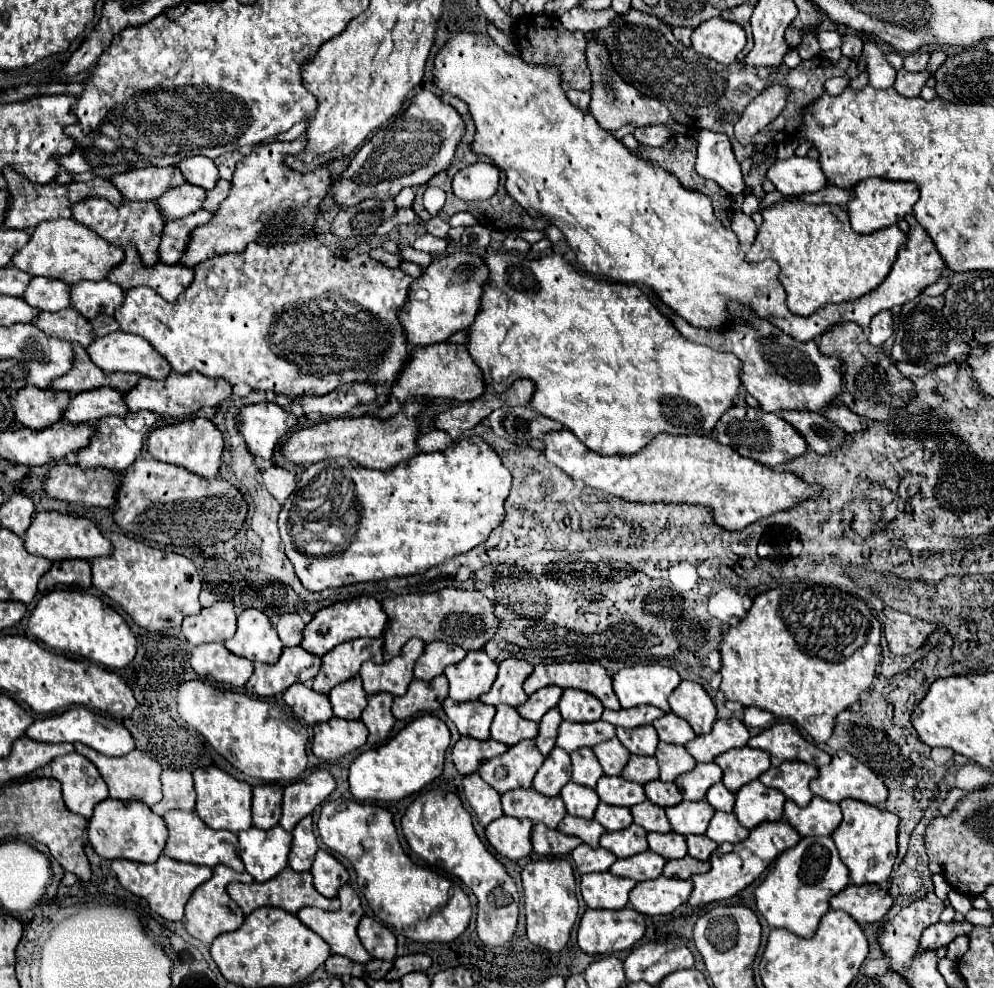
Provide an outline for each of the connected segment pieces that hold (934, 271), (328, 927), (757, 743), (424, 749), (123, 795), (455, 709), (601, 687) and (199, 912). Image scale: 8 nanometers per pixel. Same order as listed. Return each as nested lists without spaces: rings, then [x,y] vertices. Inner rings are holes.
[[[470,31],[450,33],[434,59],[434,85],[440,91],[456,95],[468,105],[470,117],[476,127],[470,149],[478,155],[490,157],[498,169],[506,171],[508,183],[516,185],[524,193],[528,215],[540,215],[552,219],[552,223],[558,221],[558,227],[568,239],[570,249],[576,253],[582,271],[604,279],[610,277],[612,281],[628,285],[642,283],[654,289],[676,315],[684,317],[694,327],[720,329],[728,321],[728,299],[736,299],[752,305],[752,309],[760,317],[772,321],[778,329],[798,341],[810,341],[822,335],[828,327],[844,321],[854,321],[864,331],[868,331],[868,325],[876,313],[912,301],[928,285],[936,283],[942,277],[946,263],[940,257],[936,245],[914,219],[914,215],[906,215],[906,221],[910,225],[906,243],[898,249],[898,257],[890,273],[876,289],[854,301],[824,305],[820,307],[820,311],[809,317],[790,313],[790,309],[786,307],[786,291],[778,281],[780,267],[776,265],[776,261],[768,259],[756,265],[746,263],[744,253],[738,249],[738,239],[734,231],[720,225],[720,221],[712,213],[712,203],[708,201],[708,197],[684,189],[672,173],[664,171],[656,163],[644,161],[642,157],[634,155],[610,131],[604,131],[590,113],[574,107],[560,87],[560,75],[562,73],[558,67],[540,67],[526,63],[520,55],[510,55],[502,47],[498,47],[492,37]]]
[[[346,883],[346,885],[340,887],[338,899],[340,899],[340,903],[342,903],[338,911],[322,911],[322,909],[318,909],[318,907],[304,907],[304,909],[298,911],[298,919],[300,919],[306,927],[310,927],[314,933],[318,933],[318,935],[330,945],[332,953],[344,955],[344,957],[348,957],[348,959],[352,959],[352,961],[356,961],[356,963],[366,963],[366,961],[370,961],[370,955],[368,955],[368,951],[362,947],[358,935],[356,935],[358,921],[360,921],[362,915],[364,915],[362,905],[360,905],[360,897],[358,897],[358,895],[354,893],[354,889]]]
[[[776,723],[756,737],[750,737],[748,747],[764,749],[772,757],[772,767],[784,761],[804,761],[814,767],[828,765],[830,755],[808,743],[792,723]]]
[[[424,715],[408,723],[394,739],[376,749],[360,753],[350,765],[350,791],[358,801],[398,801],[440,777],[444,755],[450,745],[450,731],[444,721]]]
[[[74,745],[76,753],[84,755],[86,759],[90,759],[96,769],[100,771],[102,779],[106,781],[108,789],[110,789],[110,797],[112,799],[120,799],[120,801],[142,801],[146,805],[154,805],[162,799],[162,789],[160,789],[160,773],[162,767],[158,761],[154,761],[148,753],[144,751],[130,751],[124,757],[104,757],[100,753],[96,753],[94,749],[88,749],[86,745]]]
[[[446,697],[442,703],[442,709],[446,717],[458,727],[460,735],[468,735],[480,741],[490,737],[490,723],[494,719],[496,707],[484,705],[482,701],[456,703],[450,697]]]
[[[552,663],[536,665],[532,675],[524,681],[524,691],[528,695],[542,687],[558,685],[562,689],[580,689],[602,701],[606,709],[620,709],[618,697],[612,689],[612,679],[606,669],[598,663]]]
[[[218,865],[218,867],[214,867],[214,875],[212,875],[212,879],[208,881],[208,883],[204,883],[204,885],[200,885],[194,893],[192,893],[192,897],[190,897],[190,901],[188,901],[188,905],[186,905],[186,929],[188,929],[188,933],[194,937],[194,939],[200,939],[202,943],[206,943],[206,945],[210,945],[218,935],[222,935],[222,933],[226,933],[226,931],[236,931],[242,923],[244,923],[244,913],[242,913],[242,909],[228,897],[228,893],[226,893],[226,887],[228,887],[228,883],[234,883],[234,881],[240,881],[240,883],[252,883],[254,879],[244,871],[244,873],[236,873],[234,869],[230,869],[230,867],[226,867],[226,865]]]

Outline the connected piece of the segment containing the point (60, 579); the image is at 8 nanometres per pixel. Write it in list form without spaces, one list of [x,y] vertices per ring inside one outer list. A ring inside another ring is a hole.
[[[68,559],[68,561],[54,561],[50,571],[38,583],[40,591],[48,591],[52,587],[70,587],[76,585],[80,589],[88,589],[90,583],[90,563],[84,559]]]

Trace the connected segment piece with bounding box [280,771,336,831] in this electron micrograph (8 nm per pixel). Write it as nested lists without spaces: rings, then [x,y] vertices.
[[[316,771],[302,781],[286,785],[280,825],[292,831],[300,819],[310,815],[334,791],[334,787],[336,781],[328,771]]]

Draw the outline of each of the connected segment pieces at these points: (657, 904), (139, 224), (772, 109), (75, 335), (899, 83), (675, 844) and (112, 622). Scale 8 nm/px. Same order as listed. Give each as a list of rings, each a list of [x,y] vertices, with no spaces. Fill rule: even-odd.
[[[652,879],[638,883],[630,893],[630,905],[642,915],[666,915],[686,903],[692,893],[690,879]]]
[[[88,199],[72,205],[72,217],[86,225],[88,229],[96,231],[100,237],[104,237],[112,245],[134,245],[142,265],[154,265],[158,263],[158,245],[160,245],[160,233],[158,229],[164,229],[164,219],[160,217],[160,211],[156,209],[154,201],[124,201],[120,207],[114,207],[108,201],[100,199]]]
[[[770,85],[766,87],[742,113],[742,117],[738,119],[738,123],[734,125],[734,133],[736,139],[746,145],[752,141],[754,133],[758,133],[760,129],[764,129],[772,119],[776,119],[780,115],[780,111],[786,105],[786,95],[788,89],[780,87],[780,85]]]
[[[68,307],[56,313],[38,313],[32,319],[32,325],[42,329],[48,337],[56,337],[62,341],[70,343],[80,343],[80,345],[90,345],[96,337],[92,335],[92,325],[88,319],[82,319],[76,309]]]
[[[900,69],[898,77],[896,77],[896,83],[894,83],[894,89],[900,95],[916,97],[916,95],[920,95],[920,89],[926,85],[928,77],[930,77],[930,73],[926,69],[920,71],[920,73],[910,73],[906,69]]]
[[[670,831],[666,835],[648,833],[648,843],[650,843],[650,849],[654,853],[662,855],[666,861],[670,861],[670,859],[682,859],[682,857],[688,855],[686,837],[674,833],[674,831]]]
[[[54,589],[46,593],[36,603],[36,609],[28,619],[28,629],[46,647],[82,655],[108,669],[122,669],[136,655],[136,637],[132,635],[126,621],[114,609],[110,609],[102,599],[90,593],[66,591],[66,589]]]

